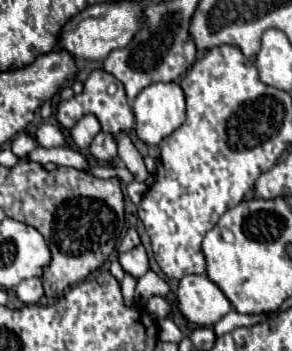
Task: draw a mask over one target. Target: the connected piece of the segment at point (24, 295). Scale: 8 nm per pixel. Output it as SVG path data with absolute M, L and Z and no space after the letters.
M40 278L22 280L22 282L16 286L16 296L18 296L18 300L24 302L24 304L36 304L36 302L44 296Z

